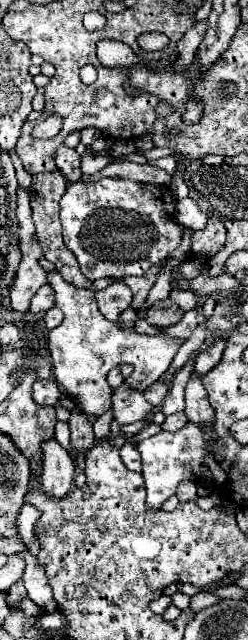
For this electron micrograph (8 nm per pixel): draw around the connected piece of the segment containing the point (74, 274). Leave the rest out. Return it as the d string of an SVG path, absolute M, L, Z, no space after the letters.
M59 170L55 172L41 172L33 176L33 182L29 186L29 196L31 196L31 208L33 208L33 222L37 226L37 238L39 244L43 248L43 254L49 262L55 264L57 272L73 286L77 288L93 288L91 282L87 278L83 278L77 262L75 262L75 254L71 254L71 250L67 250L63 236L61 236L61 222L59 222L59 200L67 190L67 182L63 178L63 174Z

